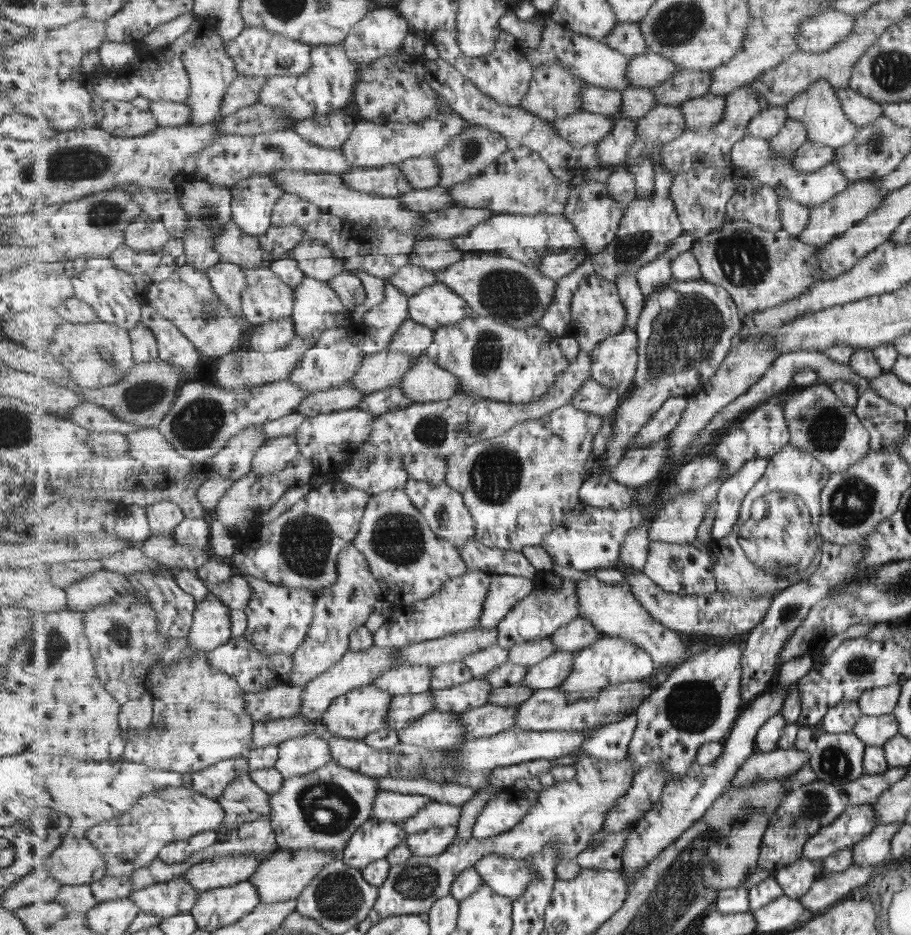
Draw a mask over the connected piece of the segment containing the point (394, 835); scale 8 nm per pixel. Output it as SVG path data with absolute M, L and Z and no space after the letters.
M371 818L351 837L344 850L344 861L363 870L376 860L386 856L406 842L407 831L401 823Z

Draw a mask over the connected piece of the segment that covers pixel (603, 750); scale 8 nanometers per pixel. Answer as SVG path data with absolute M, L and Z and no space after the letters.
M635 713L607 728L597 729L596 733L591 733L584 740L579 753L582 751L585 755L590 754L610 762L623 760L628 755L638 723L639 718Z

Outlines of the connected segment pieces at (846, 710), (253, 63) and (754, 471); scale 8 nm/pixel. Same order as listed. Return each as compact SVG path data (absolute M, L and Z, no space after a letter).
M845 700L833 706L823 718L818 731L833 734L852 732L864 716L859 707L855 700Z
M247 27L234 39L227 41L228 53L238 64L239 75L250 77L276 77L289 75L302 75L308 73L312 67L311 44L299 42L289 38L287 35L273 32L268 28Z
M753 458L745 463L737 474L728 478L721 485L716 516L712 524L711 538L713 540L721 540L738 528L744 498L765 476L769 463L770 460L767 458Z

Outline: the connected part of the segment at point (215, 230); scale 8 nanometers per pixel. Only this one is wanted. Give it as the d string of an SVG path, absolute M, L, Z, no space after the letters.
M187 177L182 185L181 205L187 211L189 234L182 239L185 264L207 272L211 266L218 265L222 260L219 252L215 252L215 237L225 231L225 225L234 220L232 211L232 188L223 184L211 184L203 179Z

